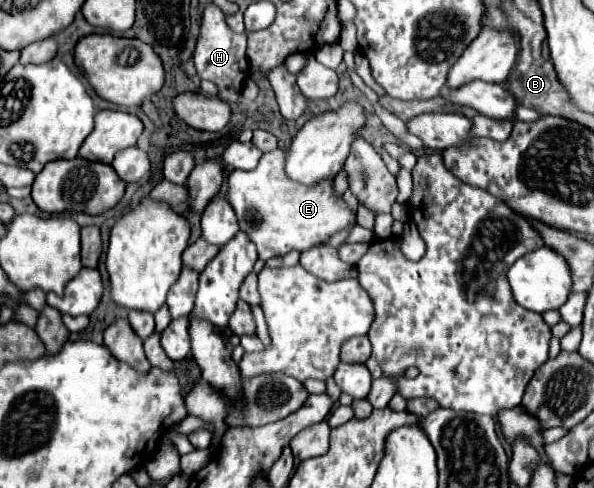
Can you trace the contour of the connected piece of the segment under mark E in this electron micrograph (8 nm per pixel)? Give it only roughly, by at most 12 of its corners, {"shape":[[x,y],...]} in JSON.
{"shape":[[285,150],[227,176],[227,200],[263,260],[353,222],[333,182],[285,176]]}

